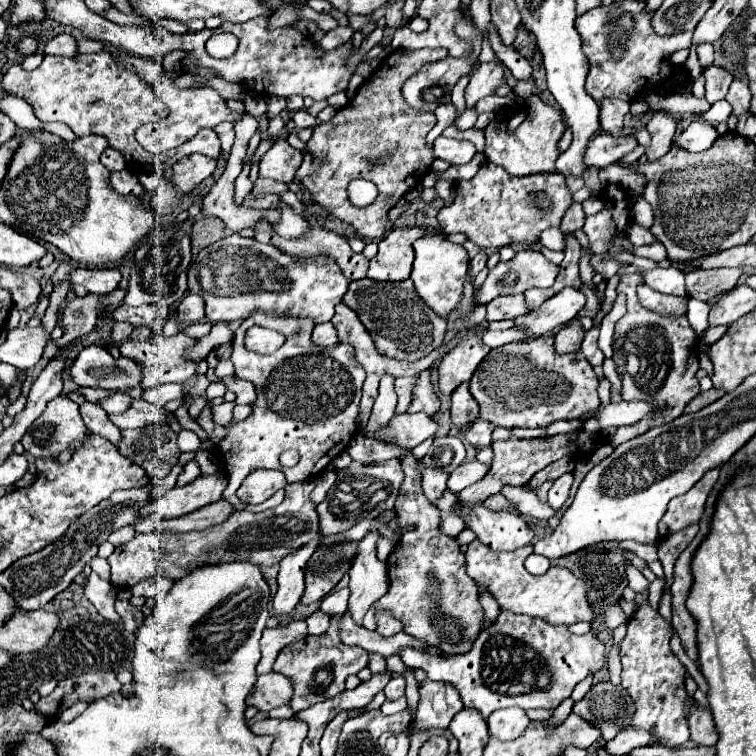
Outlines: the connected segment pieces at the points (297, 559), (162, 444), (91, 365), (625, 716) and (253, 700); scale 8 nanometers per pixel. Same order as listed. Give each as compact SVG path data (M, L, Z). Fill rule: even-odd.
M318 539L316 543L308 543L308 547L300 547L300 551L292 551L292 555L286 555L282 561L280 561L280 573L278 573L278 591L272 599L272 611L278 615L278 617L284 617L288 613L294 611L296 603L300 601L302 597L302 591L304 591L304 567L306 567L306 561L310 559L310 555L316 551L316 545L318 545Z
M164 423L122 431L122 443L118 449L124 457L130 457L144 467L150 479L164 479L180 457L176 433Z
M100 345L84 347L70 367L70 377L80 387L128 391L142 383L142 367L128 357L112 357Z
M602 681L592 685L584 699L574 703L572 713L598 727L602 739L610 741L632 721L634 701L620 685L616 687L610 681Z
M282 673L260 675L246 699L246 705L256 707L258 711L270 711L278 705L288 705L294 697L294 683Z

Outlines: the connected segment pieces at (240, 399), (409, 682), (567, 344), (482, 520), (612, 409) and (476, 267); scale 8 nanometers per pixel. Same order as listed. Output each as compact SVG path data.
M234 375L230 377L224 377L220 379L234 395L236 395L236 403L238 405L252 405L256 401L256 391L254 391L254 385L250 381L244 381L244 379L238 379Z
M410 670L404 673L404 679L406 681L405 696L408 699L408 707L412 709L412 715L418 707L418 684L414 677L414 671Z
M572 319L572 323L566 323L558 333L556 333L556 339L554 339L554 351L558 355L564 355L564 353L574 353L580 349L580 343L584 339L584 327Z
M484 505L474 507L466 515L468 529L492 551L516 551L530 545L534 531L528 523L510 511L488 511Z
M620 401L616 405L606 405L602 411L596 411L594 415L600 417L600 427L610 427L610 425L630 425L640 421L642 415L650 413L654 407L648 405L646 401L636 401L636 403L626 403Z
M480 251L480 253L470 261L470 283L474 283L476 275L486 267L486 259L488 259L488 253L486 253L486 251Z

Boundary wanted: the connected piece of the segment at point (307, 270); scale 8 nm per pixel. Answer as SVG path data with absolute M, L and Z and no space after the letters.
M236 233L204 247L188 269L188 291L200 293L200 297L206 301L206 317L210 323L242 323L256 311L278 317L308 317L314 323L326 323L332 319L334 305L342 301L348 285L350 281L328 255L296 259L294 255L288 255L274 245L266 245L250 237L240 237Z

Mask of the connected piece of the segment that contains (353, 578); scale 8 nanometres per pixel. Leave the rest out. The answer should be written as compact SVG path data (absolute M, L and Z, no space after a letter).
M372 529L358 541L356 555L350 563L350 613L352 619L362 625L362 617L368 607L378 601L390 587L386 563L376 557L376 543L382 539L378 529Z

